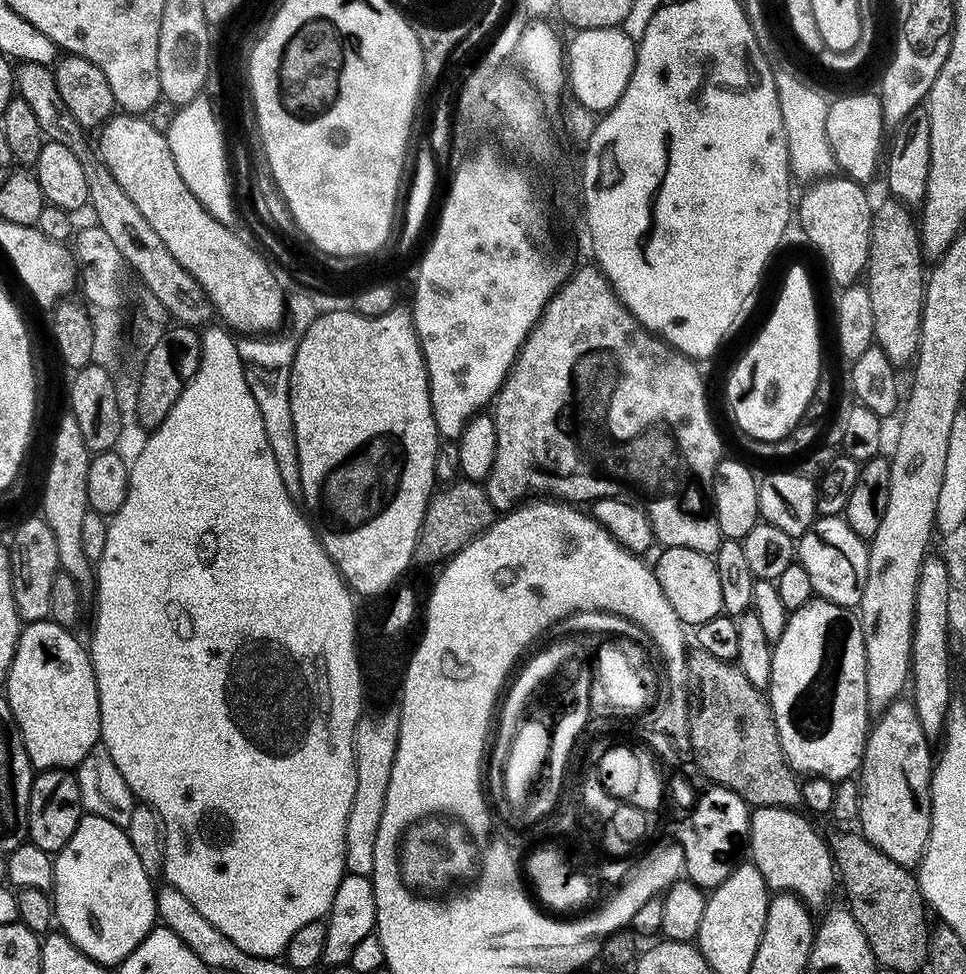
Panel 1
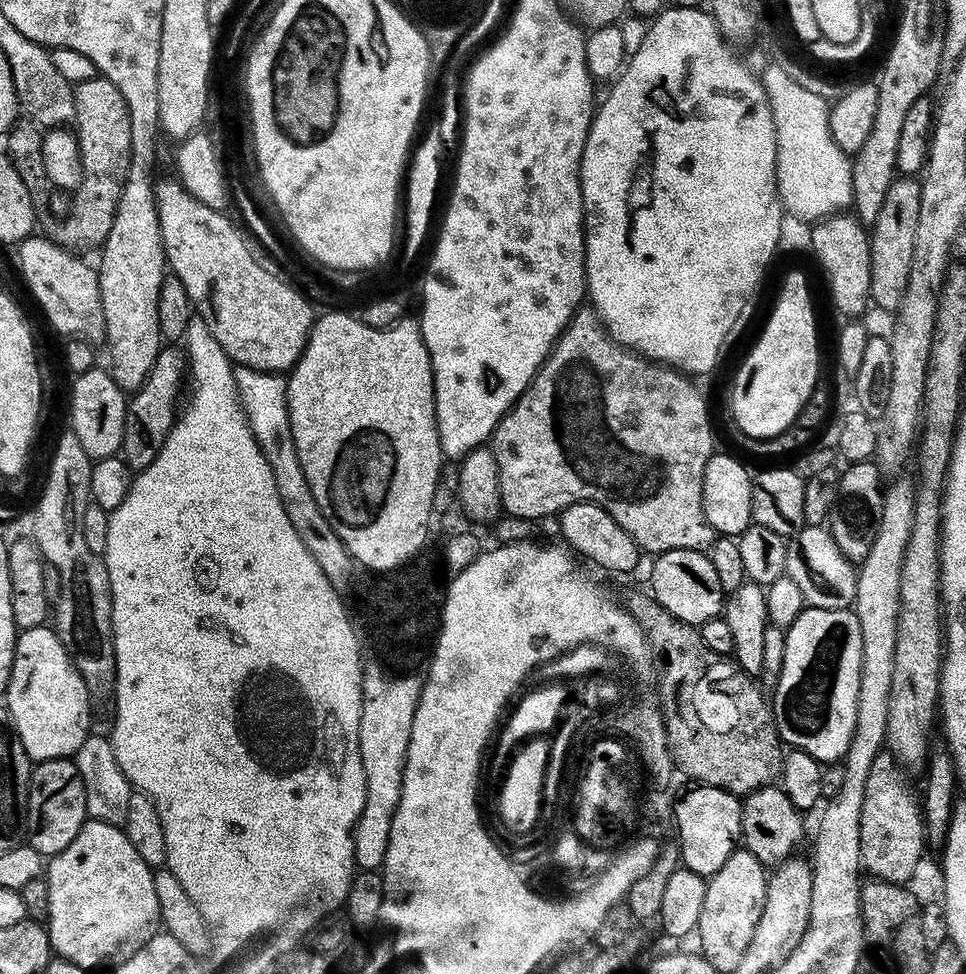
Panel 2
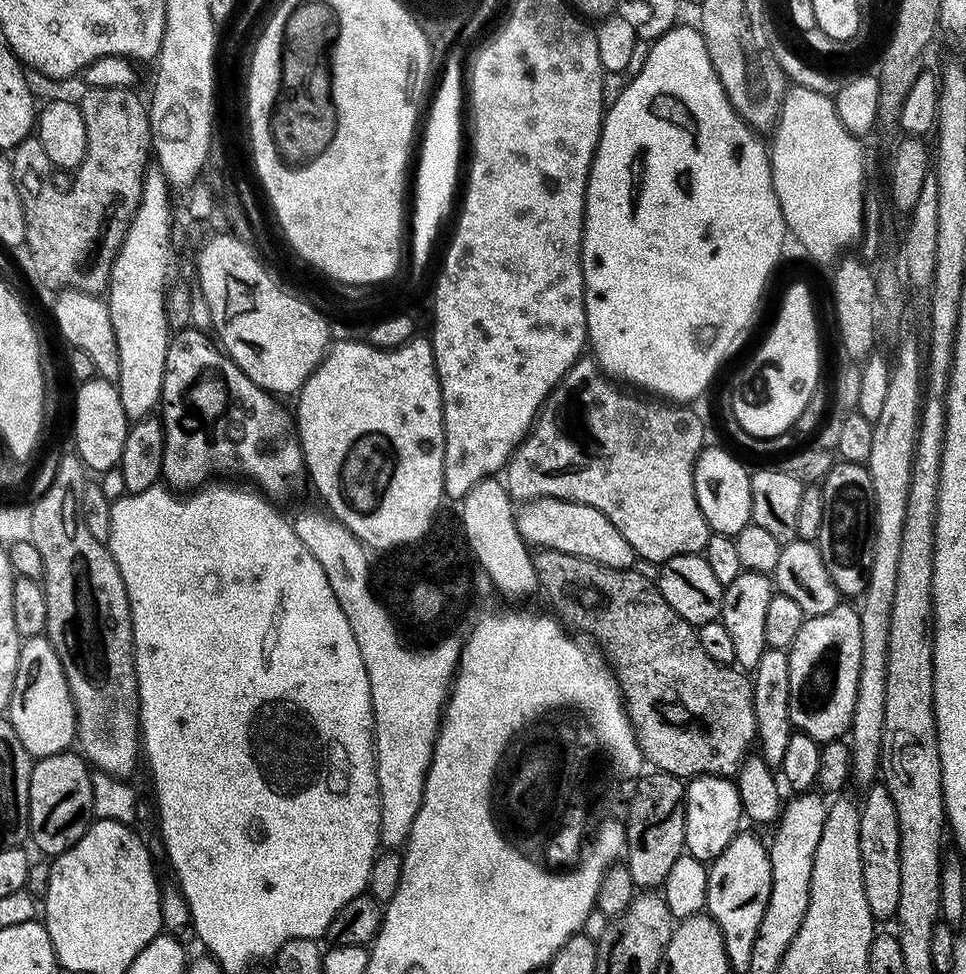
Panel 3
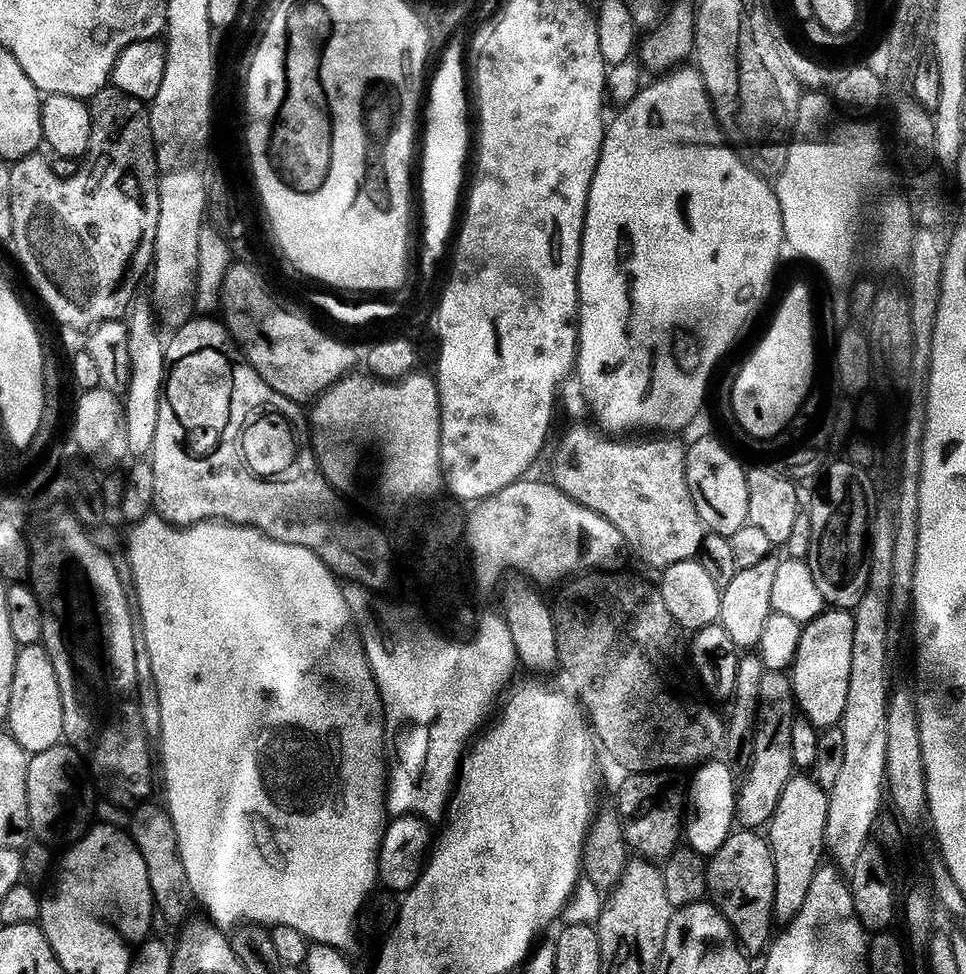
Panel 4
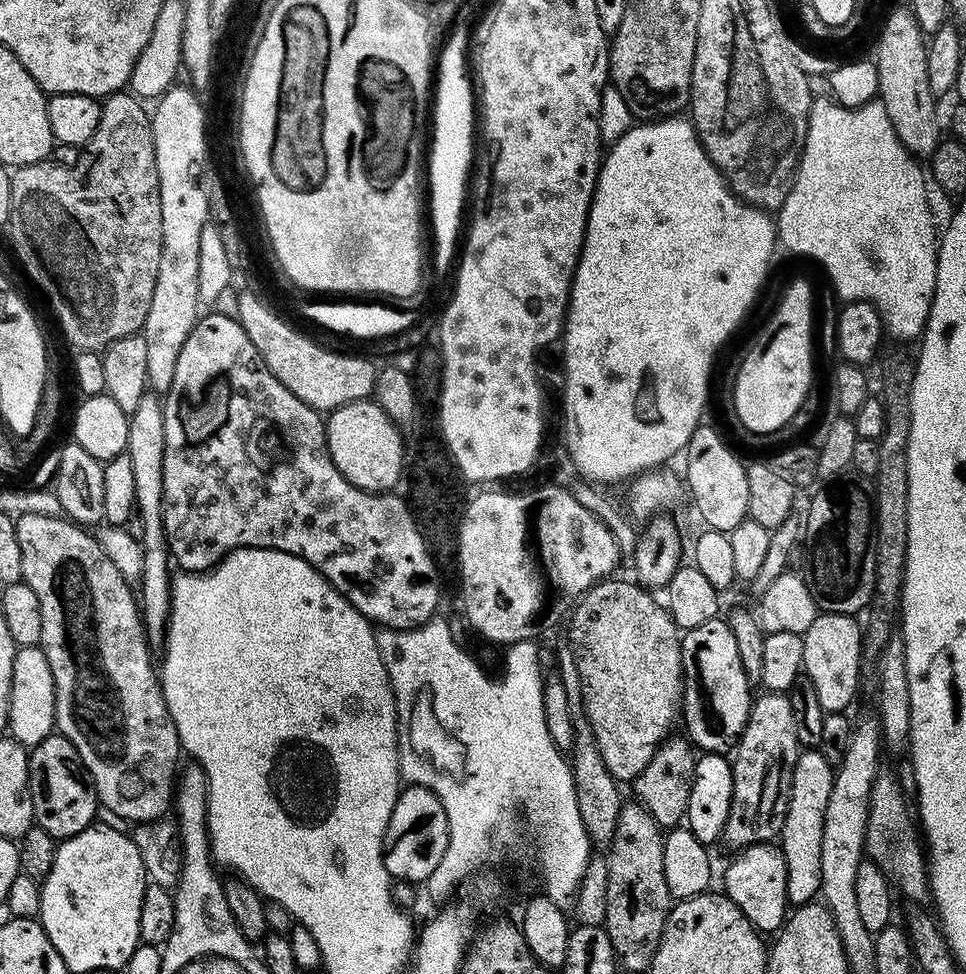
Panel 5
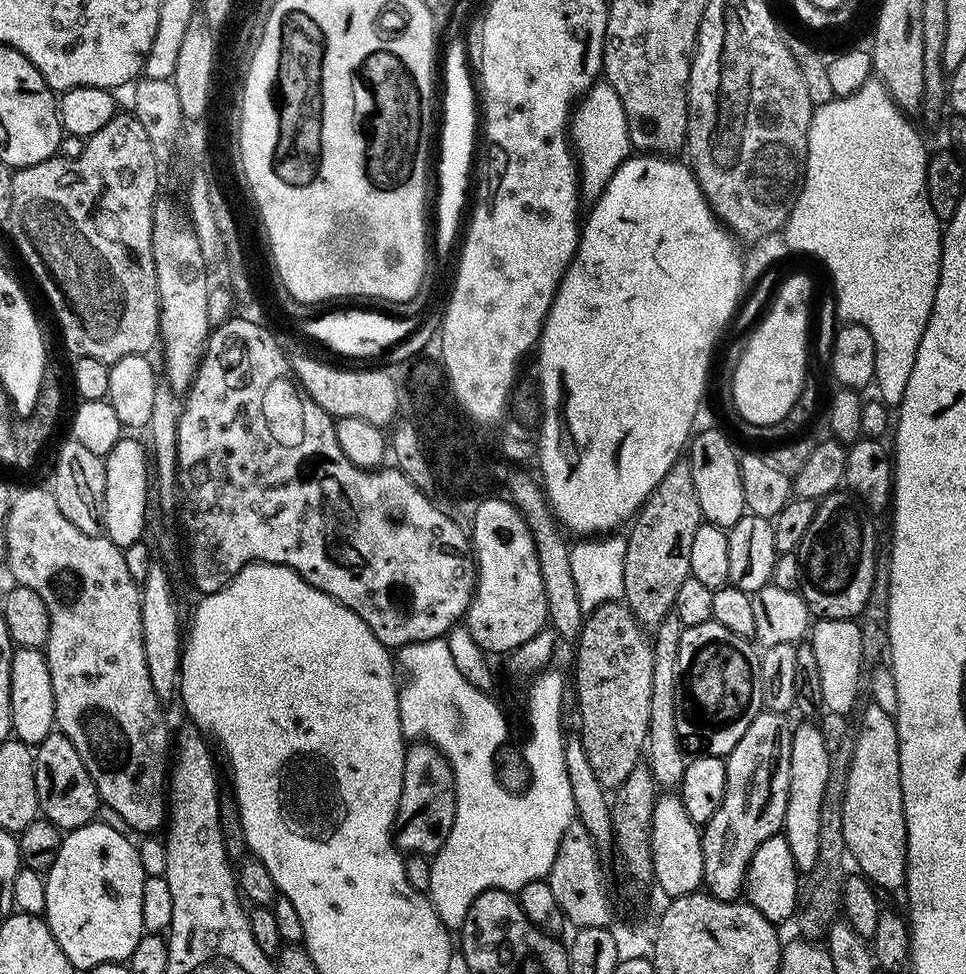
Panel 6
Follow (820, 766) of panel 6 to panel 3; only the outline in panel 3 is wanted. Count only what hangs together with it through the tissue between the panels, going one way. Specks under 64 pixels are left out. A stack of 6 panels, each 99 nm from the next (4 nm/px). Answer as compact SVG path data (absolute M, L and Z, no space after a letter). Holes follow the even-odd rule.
M811 790L792 796L793 800L783 805L780 819L774 825L772 840L768 844L768 857L772 871L772 885L770 886L770 902L766 902L766 914L762 914L759 943L768 948L783 950L798 934L798 926L802 918L806 918L806 910L810 906L810 870L814 870L814 850L818 850L818 838L822 838L822 826L826 826L826 814L829 805L819 791Z

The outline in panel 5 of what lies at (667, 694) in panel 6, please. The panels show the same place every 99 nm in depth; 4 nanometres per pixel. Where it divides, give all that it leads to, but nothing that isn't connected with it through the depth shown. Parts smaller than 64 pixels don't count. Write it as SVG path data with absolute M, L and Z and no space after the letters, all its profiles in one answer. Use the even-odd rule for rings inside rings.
M669 735L660 743L654 756L650 758L646 770L642 770L642 774L638 774L630 784L633 794L636 795L633 796L635 803L645 808L654 822L664 830L679 825L685 819L690 786L698 759L693 745L683 735L680 735L681 737L676 735Z

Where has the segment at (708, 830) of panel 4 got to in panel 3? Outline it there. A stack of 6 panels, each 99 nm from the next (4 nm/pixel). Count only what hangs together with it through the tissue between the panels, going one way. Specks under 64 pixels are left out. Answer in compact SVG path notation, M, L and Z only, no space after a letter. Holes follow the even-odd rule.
M693 776L684 789L684 825L687 855L711 862L741 831L742 809L735 783L726 776Z

